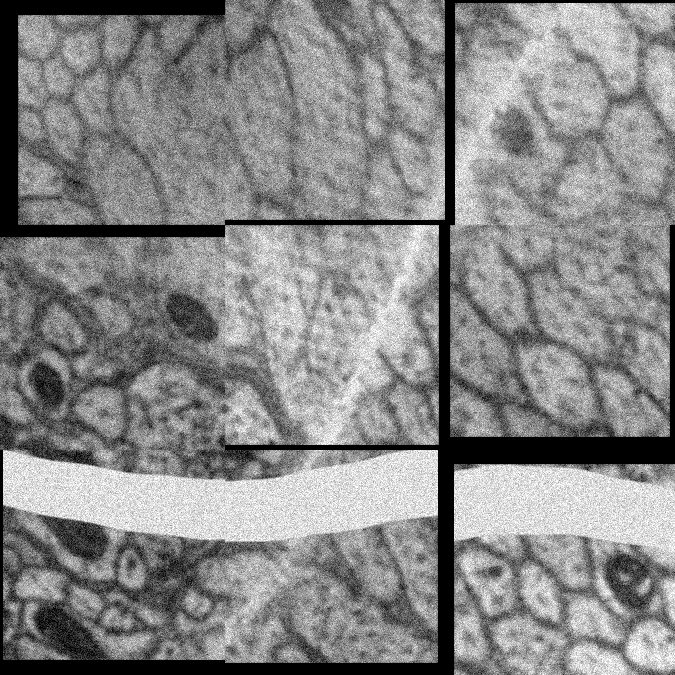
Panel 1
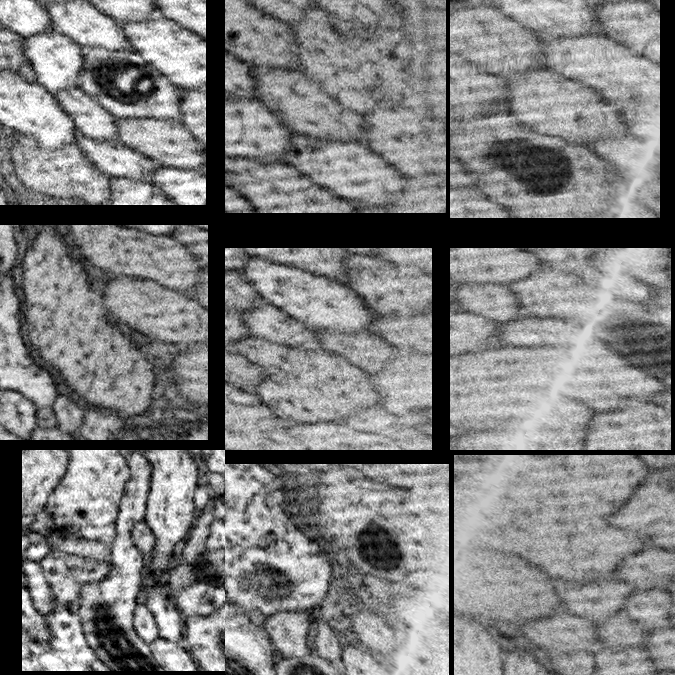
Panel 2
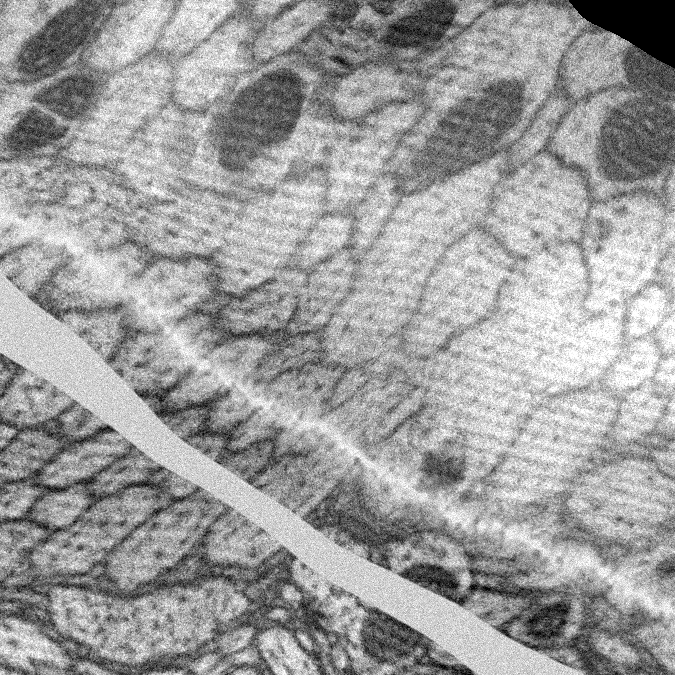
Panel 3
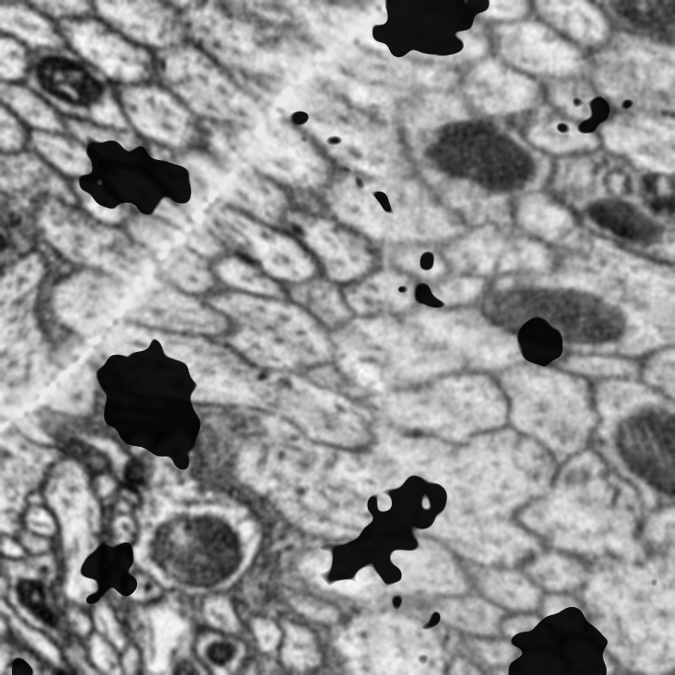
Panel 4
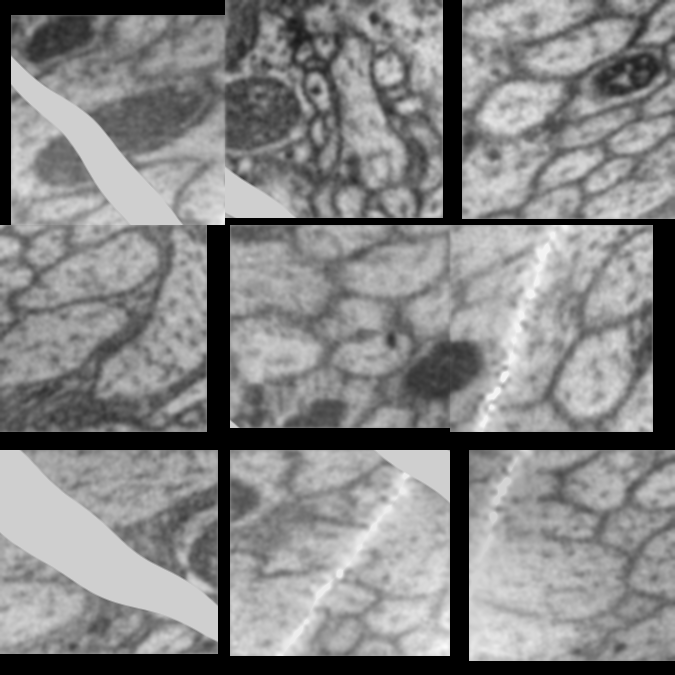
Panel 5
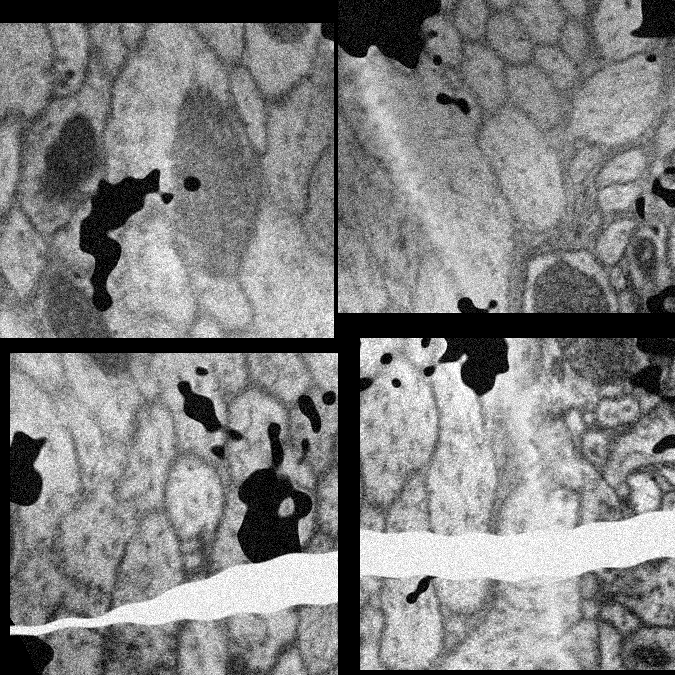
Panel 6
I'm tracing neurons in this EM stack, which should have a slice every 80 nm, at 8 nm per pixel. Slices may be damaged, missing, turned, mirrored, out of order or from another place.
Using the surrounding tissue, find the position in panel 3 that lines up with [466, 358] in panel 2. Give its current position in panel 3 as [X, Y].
[369, 274]

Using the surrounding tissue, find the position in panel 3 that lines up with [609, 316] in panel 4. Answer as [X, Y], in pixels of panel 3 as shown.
[489, 101]

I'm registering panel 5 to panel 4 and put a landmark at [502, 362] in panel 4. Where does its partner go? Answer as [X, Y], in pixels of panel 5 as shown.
[172, 161]

